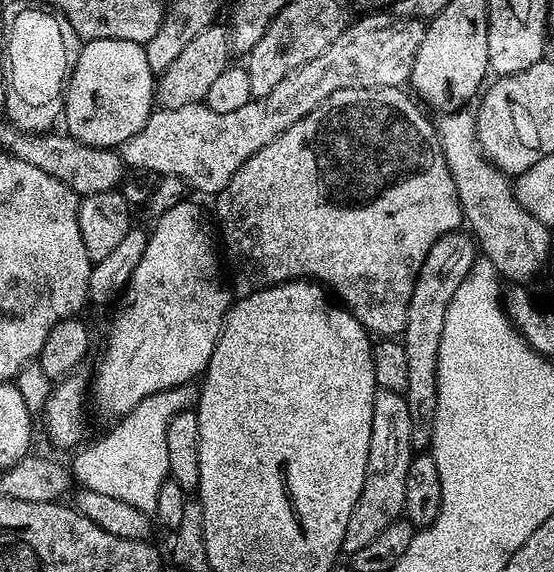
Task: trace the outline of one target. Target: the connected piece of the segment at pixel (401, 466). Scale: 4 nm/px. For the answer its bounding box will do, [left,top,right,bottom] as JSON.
[343,391,413,554]

